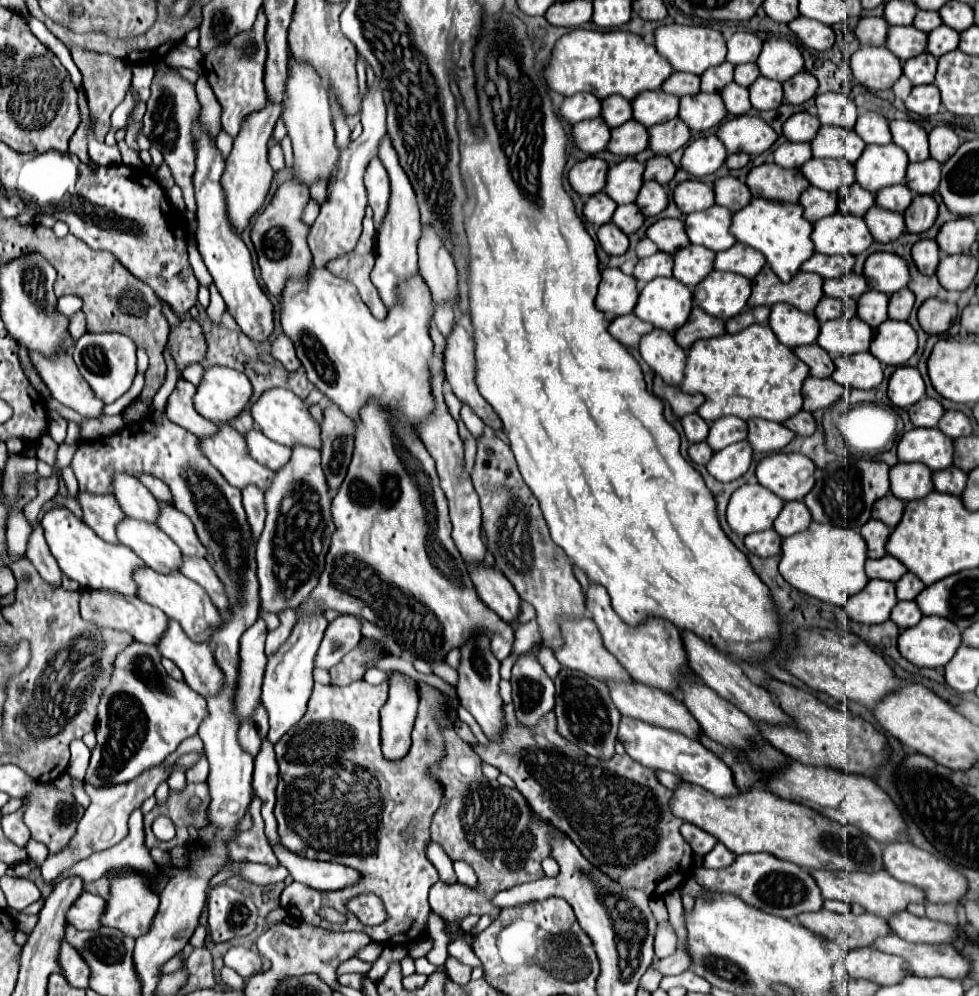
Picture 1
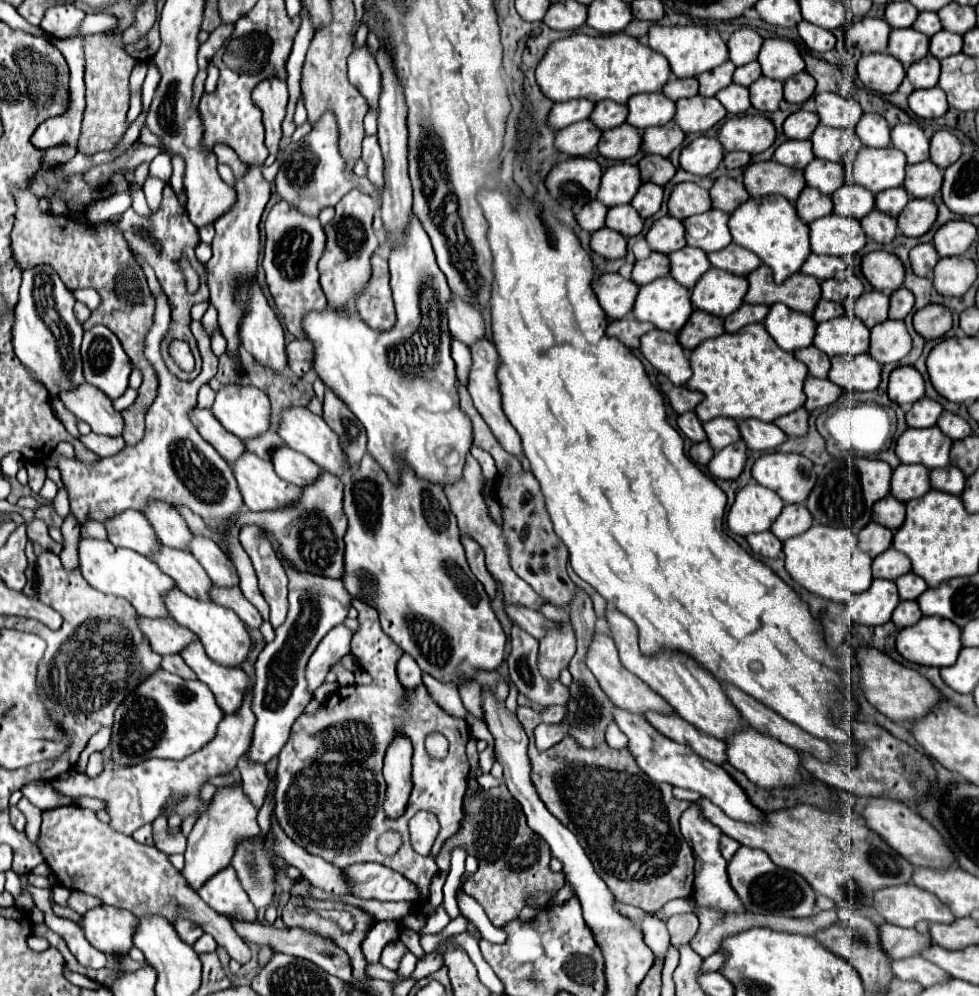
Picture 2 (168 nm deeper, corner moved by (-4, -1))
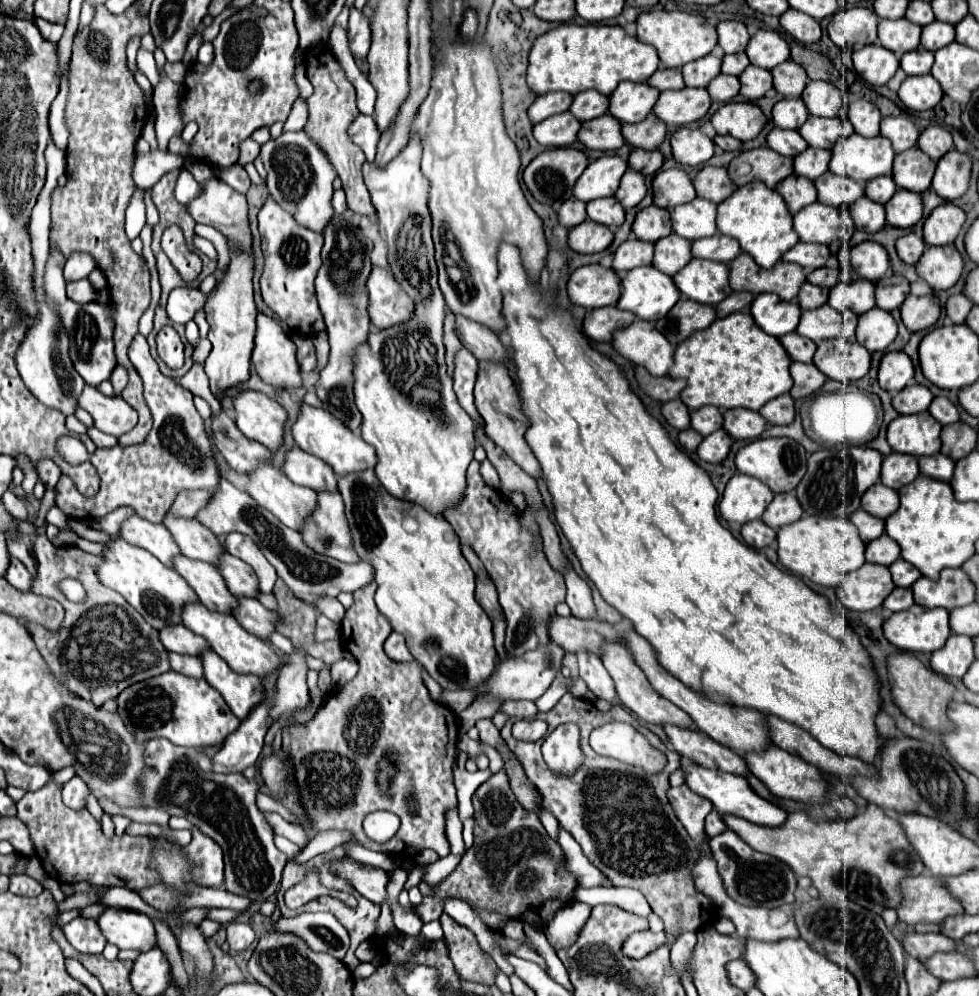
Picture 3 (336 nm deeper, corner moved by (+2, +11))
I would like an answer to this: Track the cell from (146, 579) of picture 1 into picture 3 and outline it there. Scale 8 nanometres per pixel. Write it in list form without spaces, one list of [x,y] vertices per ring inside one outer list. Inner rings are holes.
[[[199,601],[189,603],[187,607],[183,607],[183,625],[187,629],[191,629],[193,633],[201,635],[207,639],[207,643],[211,645],[211,649],[235,671],[235,673],[253,673],[253,675],[267,675],[273,669],[281,667],[281,657],[259,637],[255,637],[253,633],[247,633],[233,615],[225,615],[219,611],[211,611],[207,607],[203,607]]]

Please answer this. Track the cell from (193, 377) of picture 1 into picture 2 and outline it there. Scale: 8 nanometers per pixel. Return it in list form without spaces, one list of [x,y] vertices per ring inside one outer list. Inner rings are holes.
[[[203,385],[199,389],[199,401],[197,401],[199,409],[211,409],[213,401],[215,401],[215,391],[209,385]]]

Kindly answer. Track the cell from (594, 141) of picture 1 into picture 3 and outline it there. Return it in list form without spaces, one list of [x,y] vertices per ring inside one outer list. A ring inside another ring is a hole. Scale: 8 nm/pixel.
[[[569,111],[551,115],[549,119],[537,123],[533,127],[533,135],[541,145],[547,147],[567,147],[577,141],[577,133],[581,129],[581,123],[577,117],[571,117]]]

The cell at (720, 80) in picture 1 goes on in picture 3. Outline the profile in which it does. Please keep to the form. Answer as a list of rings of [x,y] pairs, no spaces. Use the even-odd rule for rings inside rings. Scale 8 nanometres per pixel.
[[[711,53],[703,59],[695,59],[683,65],[683,79],[687,87],[707,87],[709,81],[719,73],[721,73],[721,59]]]

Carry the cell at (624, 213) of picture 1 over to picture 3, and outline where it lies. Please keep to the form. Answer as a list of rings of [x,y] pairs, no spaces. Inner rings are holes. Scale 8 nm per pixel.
[[[615,197],[595,199],[587,203],[587,217],[591,221],[607,225],[609,229],[617,229],[625,221],[625,209],[619,205],[619,201],[615,201]]]

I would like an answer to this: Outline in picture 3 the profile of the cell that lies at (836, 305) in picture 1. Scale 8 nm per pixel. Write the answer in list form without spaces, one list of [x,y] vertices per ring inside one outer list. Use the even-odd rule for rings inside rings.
[[[805,283],[799,291],[799,307],[803,311],[807,309],[817,309],[817,307],[823,307],[827,301],[829,301],[829,289],[827,287],[817,287],[817,285],[811,285],[811,283]]]

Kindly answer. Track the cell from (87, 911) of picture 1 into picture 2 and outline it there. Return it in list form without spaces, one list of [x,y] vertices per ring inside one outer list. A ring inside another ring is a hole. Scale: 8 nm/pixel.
[[[101,905],[83,915],[81,927],[95,949],[105,955],[125,957],[133,949],[133,935],[139,927],[139,919],[125,909]]]

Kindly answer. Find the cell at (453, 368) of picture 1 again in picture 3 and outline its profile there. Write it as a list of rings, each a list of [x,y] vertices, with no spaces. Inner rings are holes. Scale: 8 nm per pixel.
[[[479,361],[479,373],[477,373],[477,383],[475,383],[475,407],[485,421],[487,437],[495,441],[525,473],[529,473],[535,479],[541,477],[539,461],[535,459],[533,451],[529,449],[523,437],[529,427],[529,421],[519,411],[519,397],[515,393],[515,383],[505,365],[495,365],[491,361]]]

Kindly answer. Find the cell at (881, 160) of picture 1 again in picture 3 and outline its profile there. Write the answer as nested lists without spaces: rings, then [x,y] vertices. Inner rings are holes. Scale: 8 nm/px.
[[[849,135],[835,143],[831,171],[859,183],[867,183],[881,175],[891,175],[895,151],[885,137]]]

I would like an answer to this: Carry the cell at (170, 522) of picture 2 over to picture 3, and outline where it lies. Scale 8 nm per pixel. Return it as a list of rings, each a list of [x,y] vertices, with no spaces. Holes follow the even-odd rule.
[[[167,513],[163,517],[163,525],[173,535],[181,553],[189,559],[217,563],[217,557],[223,553],[223,547],[219,545],[215,533],[211,533],[197,519],[187,519]]]

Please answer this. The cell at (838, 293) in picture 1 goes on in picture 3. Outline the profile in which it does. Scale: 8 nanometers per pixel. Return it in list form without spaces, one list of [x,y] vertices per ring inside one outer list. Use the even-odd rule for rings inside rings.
[[[821,267],[821,269],[815,269],[807,275],[807,281],[813,283],[813,285],[819,285],[819,287],[833,287],[837,283],[837,269],[827,269],[827,267]]]

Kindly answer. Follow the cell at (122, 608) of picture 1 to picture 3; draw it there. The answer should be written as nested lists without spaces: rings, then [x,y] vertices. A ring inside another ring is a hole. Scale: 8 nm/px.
[[[167,625],[159,629],[161,643],[167,651],[183,653],[183,655],[199,655],[201,651],[209,649],[207,641],[201,635],[195,635],[185,625]]]

